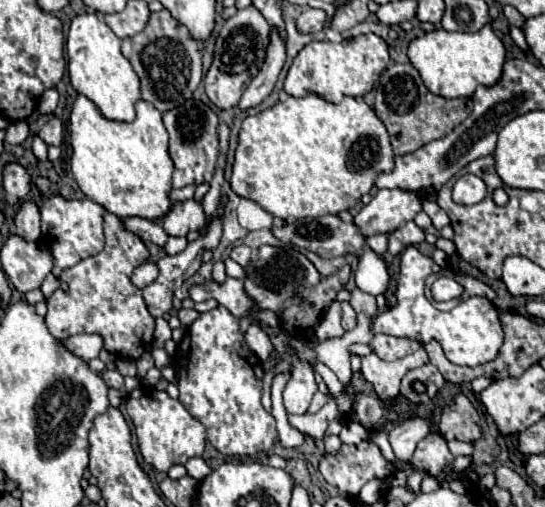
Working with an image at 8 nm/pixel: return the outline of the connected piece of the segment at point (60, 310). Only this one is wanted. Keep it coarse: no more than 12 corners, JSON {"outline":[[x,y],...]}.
{"outline":[[105,212],[105,248],[46,300],[55,338],[137,360],[155,318],[131,272],[147,248]]}

